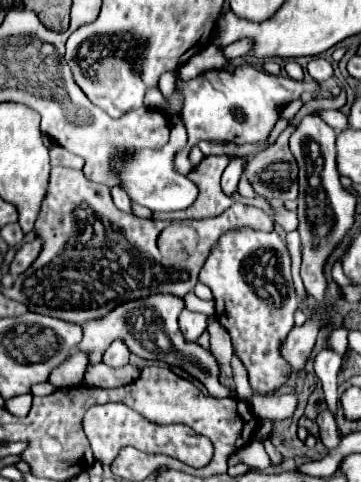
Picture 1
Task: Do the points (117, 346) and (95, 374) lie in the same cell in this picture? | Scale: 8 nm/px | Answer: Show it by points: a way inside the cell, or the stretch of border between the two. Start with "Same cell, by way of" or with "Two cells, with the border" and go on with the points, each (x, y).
Two cells, with the border (101, 362), (104, 362), (106, 365), (115, 368), (125, 367), (127, 364), (129, 364)

